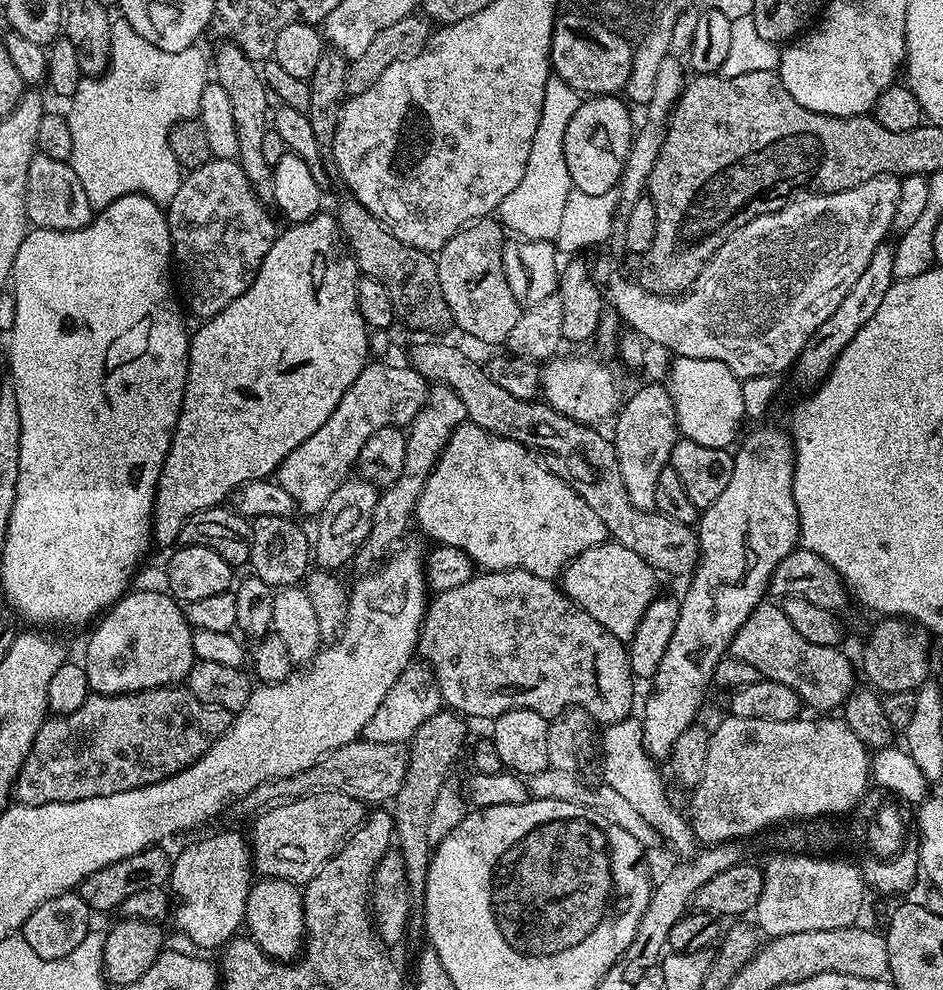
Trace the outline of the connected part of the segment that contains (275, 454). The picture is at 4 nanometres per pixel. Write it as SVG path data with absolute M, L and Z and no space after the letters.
M322 210L314 218L301 224L285 227L285 229L285 232L283 229L277 235L266 258L262 258L262 266L258 270L254 282L246 290L246 294L234 298L234 302L230 302L230 306L226 306L226 310L222 310L216 316L207 317L201 323L204 325L197 332L195 329L191 333L188 342L188 377L184 387L184 401L180 407L180 417L172 435L170 450L166 454L166 462L160 471L152 507L152 534L155 543L173 543L172 545L175 545L180 539L180 531L186 518L207 508L223 505L232 493L241 488L248 480L262 480L271 477L280 467L280 463L295 448L302 446L302 442L306 442L306 438L310 438L310 434L314 434L314 430L318 430L318 426L322 426L322 422L326 422L326 418L330 418L330 414L334 414L334 406L338 406L342 394L346 394L346 390L350 390L354 378L358 378L358 374L362 374L364 365L369 363L370 329L364 323L362 314L358 314L356 259L346 247L344 235L340 232L340 223L336 221L335 215L328 213L327 216L327 211Z

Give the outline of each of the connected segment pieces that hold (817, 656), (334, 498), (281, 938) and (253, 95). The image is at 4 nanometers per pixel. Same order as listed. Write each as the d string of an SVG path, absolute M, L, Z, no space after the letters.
M761 602L752 611L750 618L742 622L742 630L734 634L730 656L733 660L750 662L754 670L765 680L782 682L782 686L790 686L794 694L800 696L805 705L817 708L817 713L832 714L843 709L848 697L857 687L858 672L852 669L848 656L840 648L830 646L814 646L790 626L790 618L786 618L783 607L779 603Z
M349 478L330 494L320 513L314 532L314 564L320 570L340 570L343 564L351 565L356 558L356 549L370 534L370 518L374 518L374 506L380 492L377 485L363 478Z
M277 876L260 878L248 889L244 924L247 935L267 956L281 962L292 962L301 955L306 940L304 923L304 898L301 889L291 880L280 880Z
M224 42L213 55L210 68L214 73L215 83L230 94L230 107L234 110L234 126L238 126L238 163L250 178L256 197L265 202L272 199L272 165L262 155L262 138L270 131L270 93L264 85L264 77L257 61L250 59L236 44Z

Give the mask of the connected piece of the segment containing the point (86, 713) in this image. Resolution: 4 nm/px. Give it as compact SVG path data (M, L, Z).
M184 686L151 688L121 696L90 694L74 714L49 715L30 746L30 754L16 779L14 796L21 804L42 806L50 802L78 802L82 798L109 796L122 790L145 788L178 774L232 726L233 713L203 704Z

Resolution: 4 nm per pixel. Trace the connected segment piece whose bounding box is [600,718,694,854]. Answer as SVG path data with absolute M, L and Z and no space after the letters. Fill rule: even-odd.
M636 718L619 720L616 724L607 725L603 732L604 737L600 740L600 748L604 751L603 783L622 794L646 818L646 822L657 829L665 845L668 843L676 852L691 853L694 845L691 823L668 801L669 789L664 786L664 780L656 769L659 767L644 749L643 723Z

